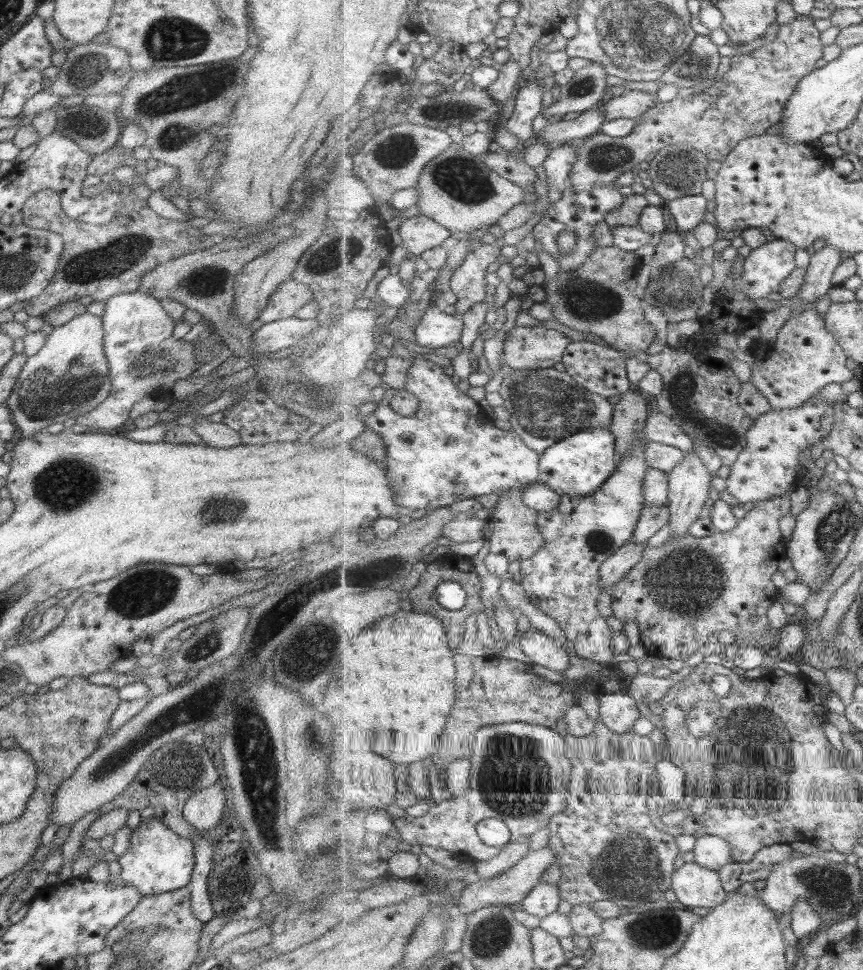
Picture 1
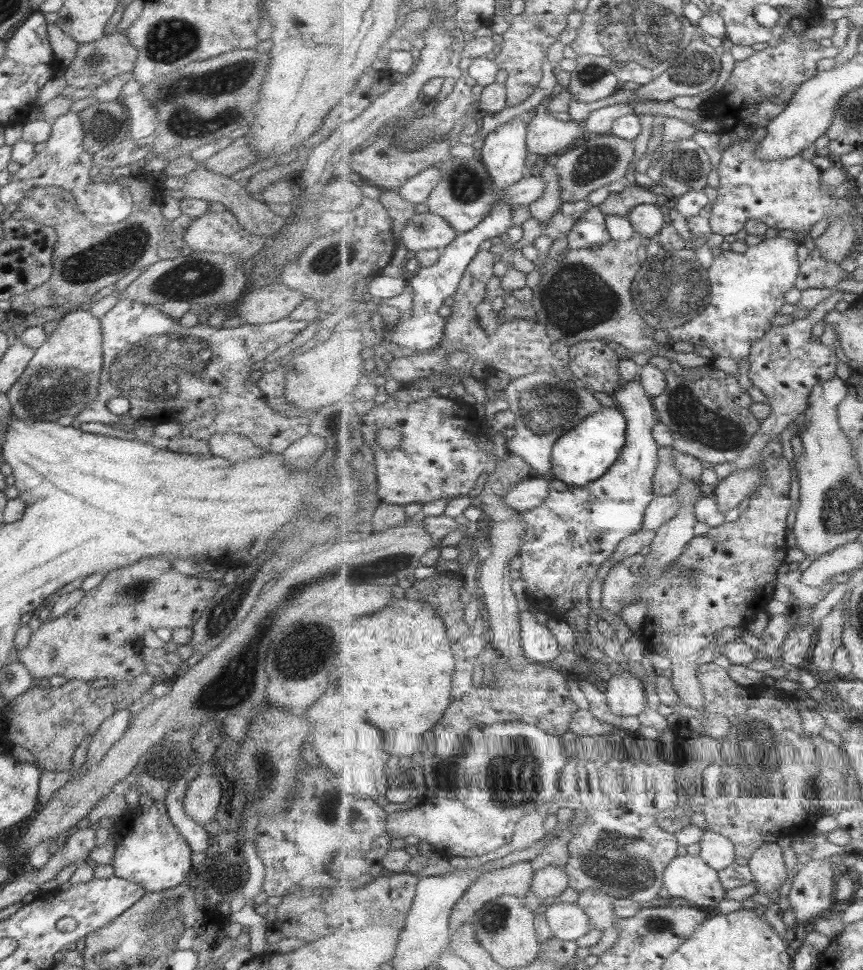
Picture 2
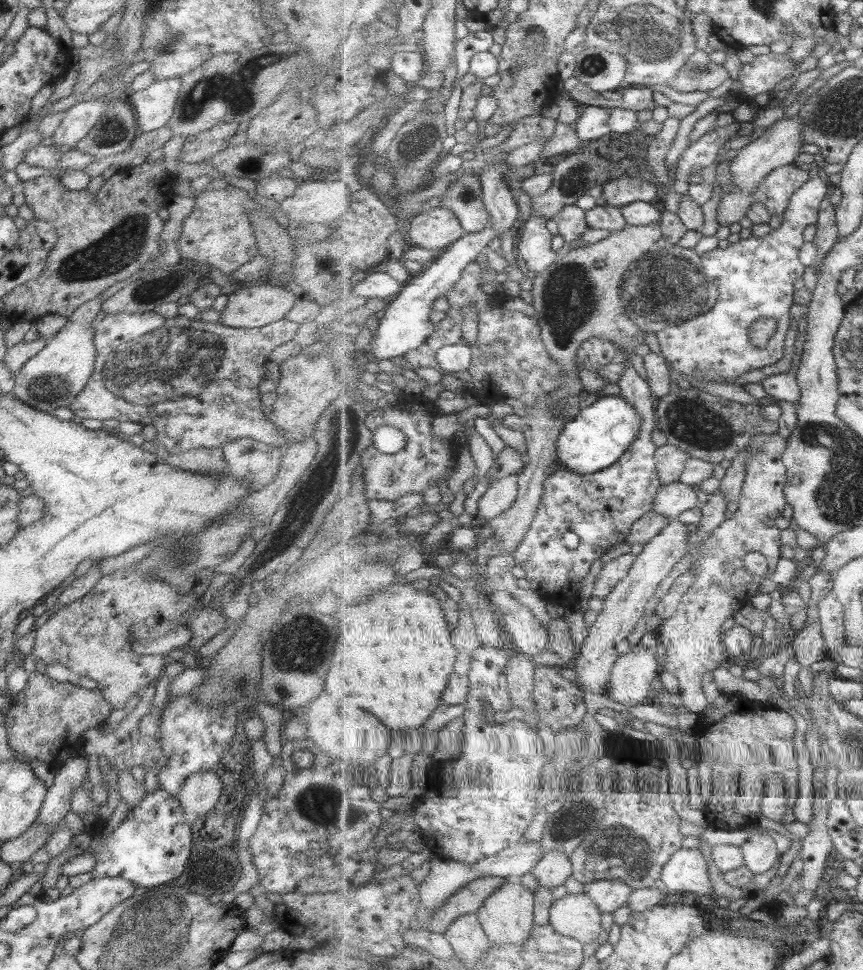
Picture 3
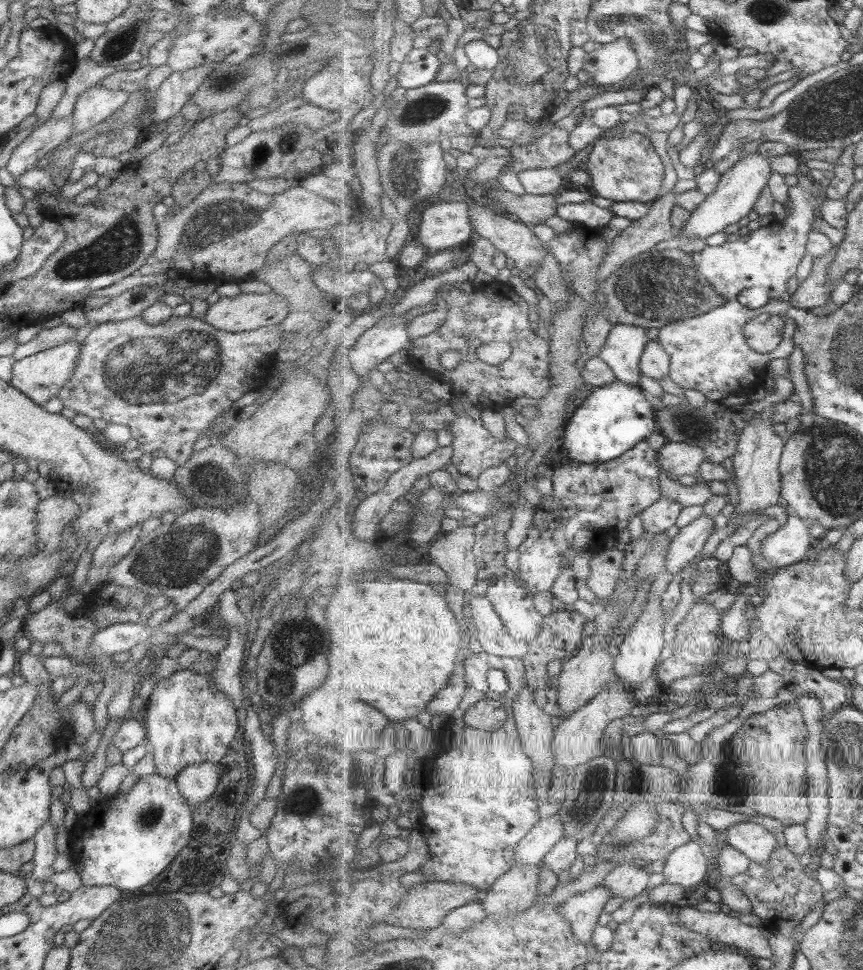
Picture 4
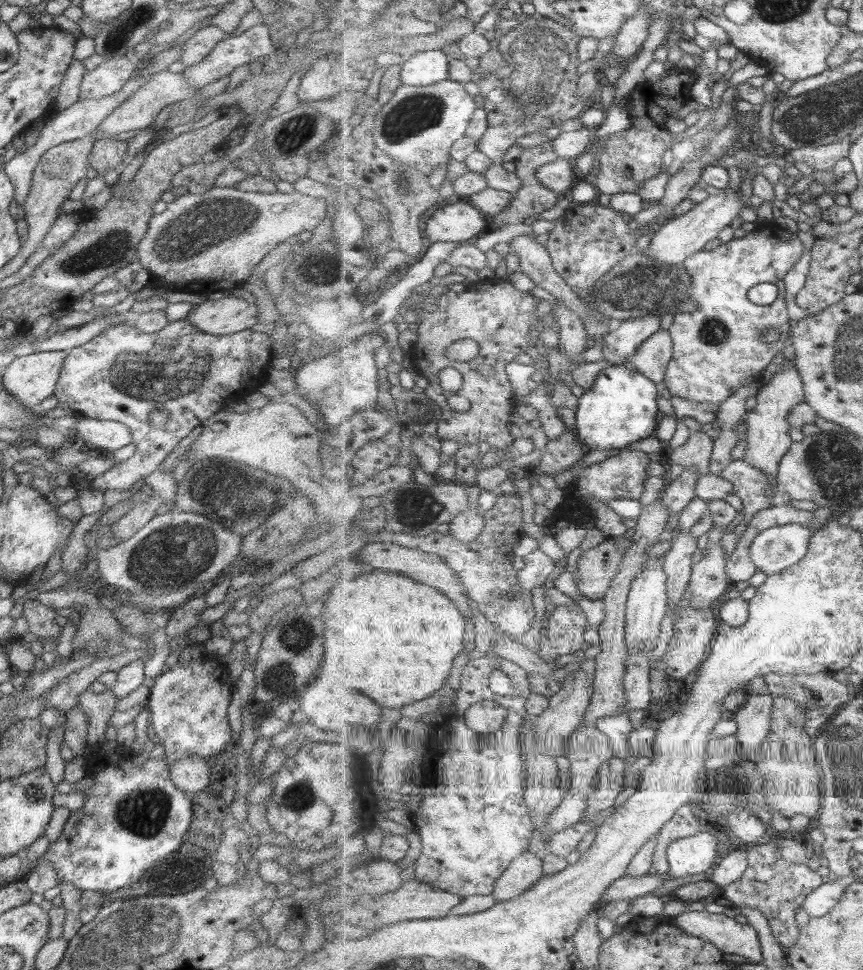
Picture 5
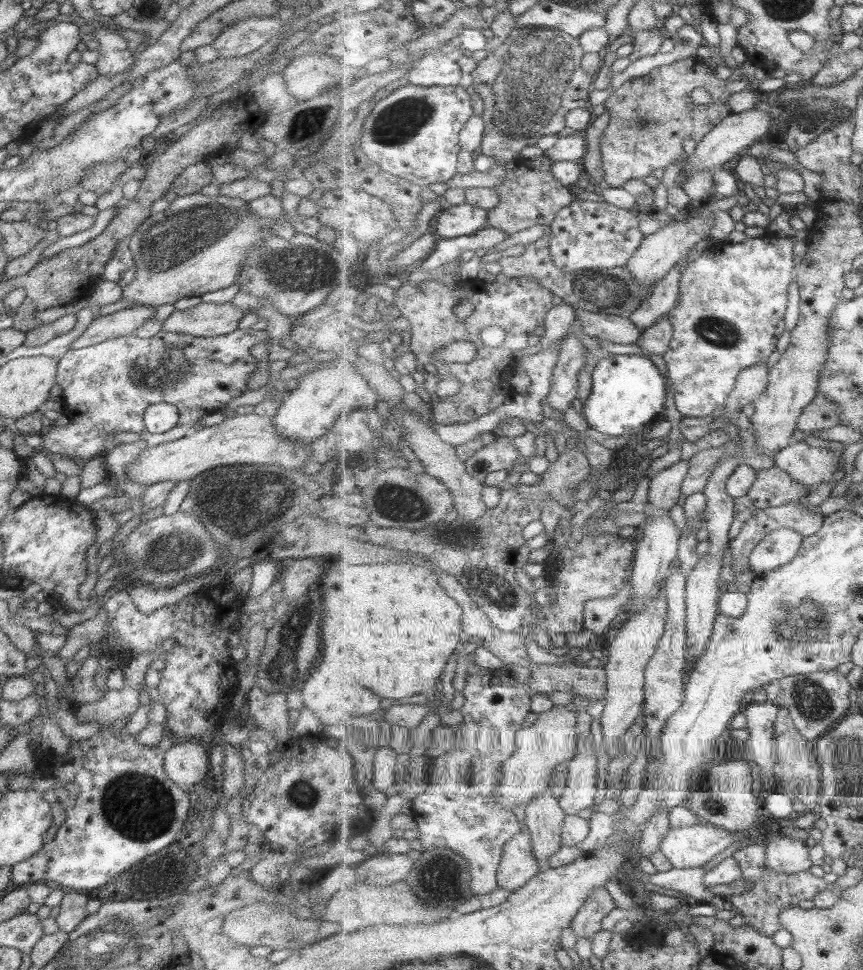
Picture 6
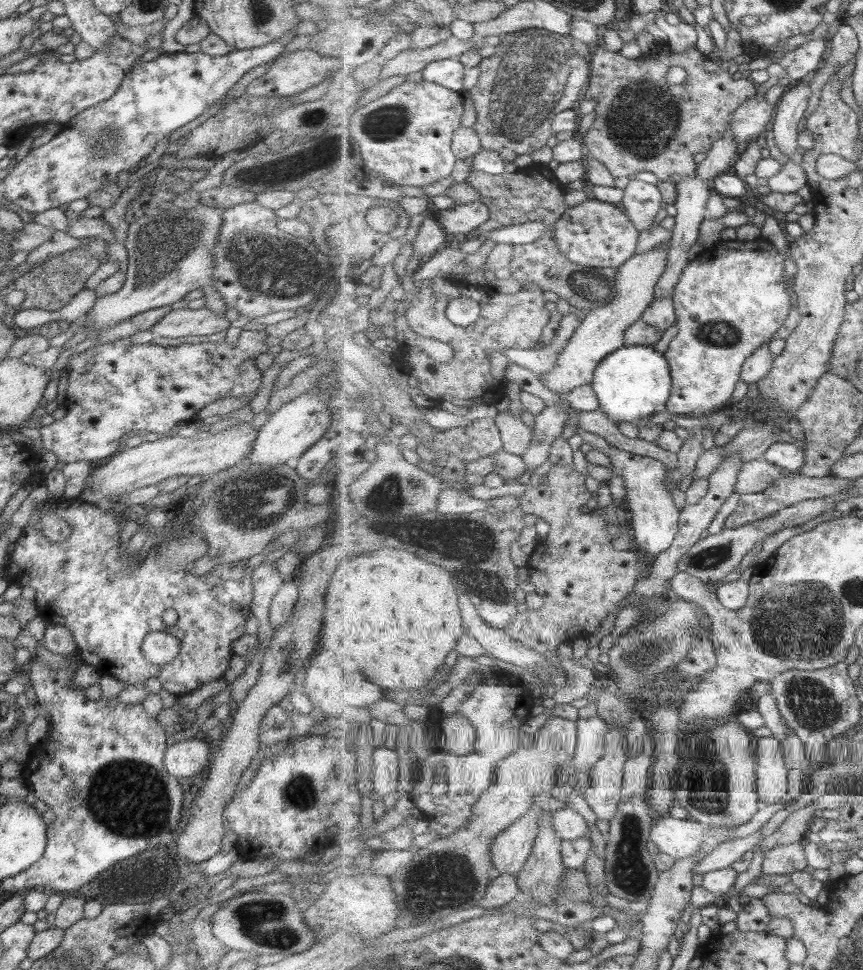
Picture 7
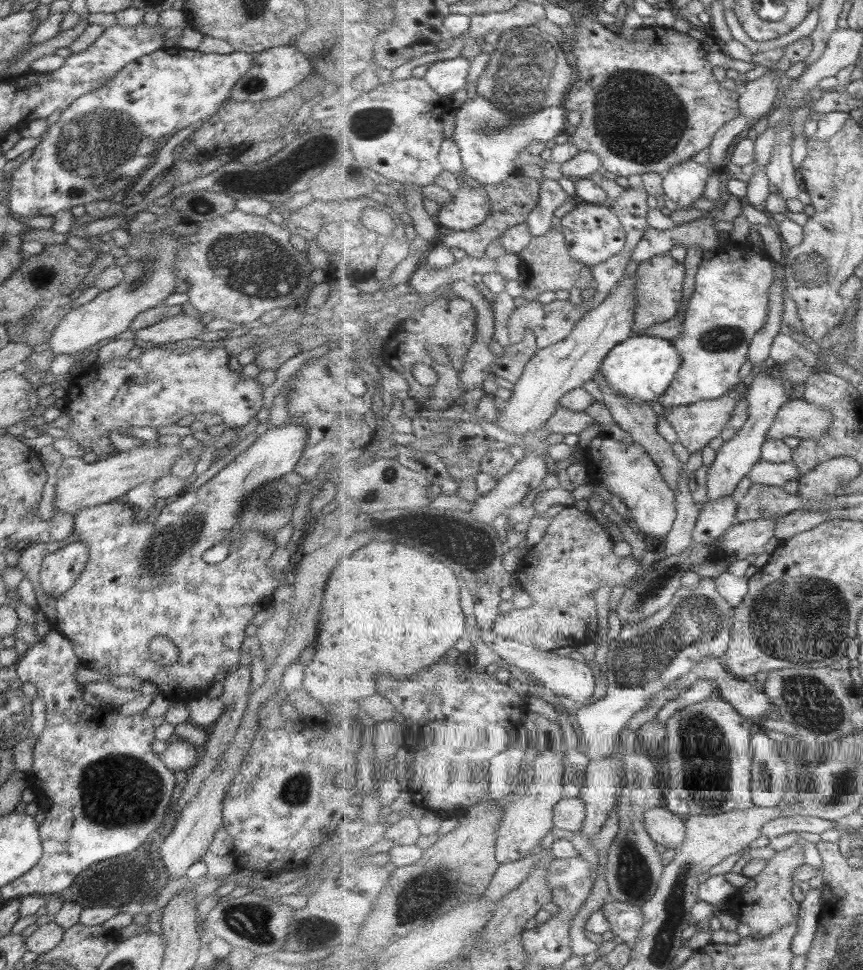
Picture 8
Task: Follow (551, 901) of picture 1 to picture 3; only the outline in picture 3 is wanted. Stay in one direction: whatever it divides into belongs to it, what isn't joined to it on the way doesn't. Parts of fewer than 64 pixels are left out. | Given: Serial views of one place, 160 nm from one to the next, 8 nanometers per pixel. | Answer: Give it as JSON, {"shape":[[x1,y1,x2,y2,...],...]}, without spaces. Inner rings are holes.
{"shape":[[549,851,539,861,532,874,537,878,539,884,555,888,561,886,572,876,574,866,570,855,565,851]]}

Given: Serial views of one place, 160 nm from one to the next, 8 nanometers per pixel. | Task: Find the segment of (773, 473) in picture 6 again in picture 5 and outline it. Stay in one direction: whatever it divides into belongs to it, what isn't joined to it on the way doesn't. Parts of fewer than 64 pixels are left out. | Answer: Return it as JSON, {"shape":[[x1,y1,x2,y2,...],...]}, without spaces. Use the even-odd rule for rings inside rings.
{"shape":[[743,458,734,460,725,470,722,470,717,475,726,478,730,483,734,484,734,494,743,500,743,507,745,508,743,514,750,520,755,516,756,512,769,508,771,503,775,502,776,494,782,493,780,483,776,486,760,468,755,468]]}

